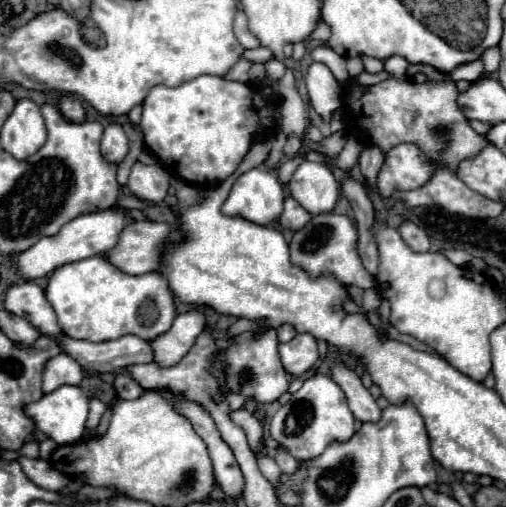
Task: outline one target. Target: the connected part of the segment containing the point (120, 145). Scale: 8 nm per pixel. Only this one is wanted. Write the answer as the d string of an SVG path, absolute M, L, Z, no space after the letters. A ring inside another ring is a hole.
M109 124L103 132L103 138L101 138L101 154L107 162L121 162L125 158L129 150L129 144L127 144L127 134L123 130L121 124Z

